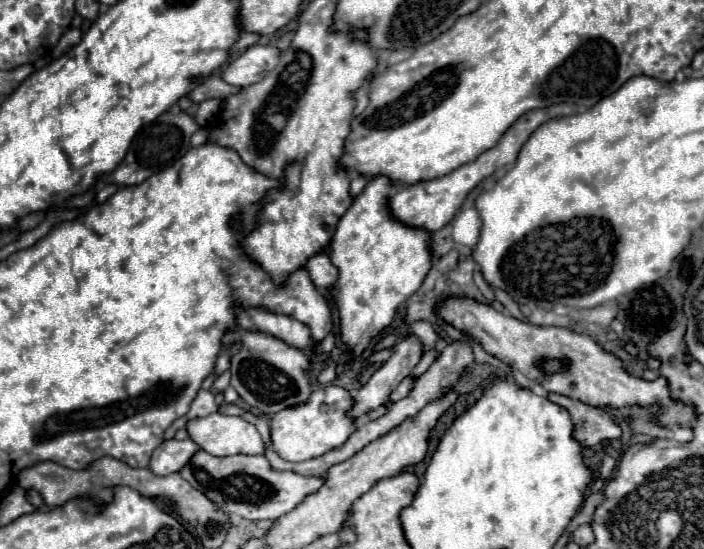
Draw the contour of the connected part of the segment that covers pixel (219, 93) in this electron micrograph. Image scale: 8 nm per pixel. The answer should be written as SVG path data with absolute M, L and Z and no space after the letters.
M213 74L211 78L203 80L203 82L189 94L189 98L191 98L195 104L199 104L199 102L209 100L209 98L223 100L223 98L233 96L233 94L239 94L239 92L241 92L241 88L231 86L231 84L227 84L223 78L219 78L217 74Z

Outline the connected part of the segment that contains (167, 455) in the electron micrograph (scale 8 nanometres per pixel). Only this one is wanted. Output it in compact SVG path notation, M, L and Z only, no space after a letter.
M191 438L187 440L165 440L151 456L149 470L157 476L167 476L173 472L179 472L195 452L199 452L199 444L195 444Z

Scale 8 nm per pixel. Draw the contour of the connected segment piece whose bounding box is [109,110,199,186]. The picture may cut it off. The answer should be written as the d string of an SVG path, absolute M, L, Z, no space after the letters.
M169 110L163 116L159 116L153 124L145 126L133 140L125 160L119 164L119 168L115 168L109 174L109 180L113 184L119 186L133 186L133 184L141 184L143 180L147 180L147 176L153 176L155 172L161 172L163 168L171 166L175 160L179 160L179 156L183 156L183 152L187 152L187 148L191 148L191 136L199 130L197 122L179 110Z

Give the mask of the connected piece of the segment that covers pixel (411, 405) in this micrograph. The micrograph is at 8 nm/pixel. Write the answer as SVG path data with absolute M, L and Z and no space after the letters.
M451 342L451 344L447 344L447 346L441 350L441 354L435 358L435 362L429 366L429 370L427 370L425 374L421 374L421 376L415 380L415 386L413 386L413 390L409 392L407 398L403 398L403 400L399 400L399 402L395 402L395 404L391 404L391 408L389 408L389 412L387 412L385 416L381 416L381 418L377 418L377 420L373 420L373 422L361 424L361 426L357 428L357 432L355 432L341 448L335 448L335 450L331 450L331 452L327 452L327 454L319 456L319 458L305 460L305 462L289 462L289 460L283 460L283 458L281 458L275 450L271 450L271 448L265 450L265 456L267 456L267 460L271 462L271 466L273 466L275 470L293 470L293 472L299 472L299 474L303 474L303 476L323 476L331 466L349 460L353 454L357 454L357 452L359 452L361 448L365 448L369 442L373 442L373 440L377 440L379 436L387 434L391 428L399 426L403 420L415 416L427 402L431 402L431 400L443 396L443 394L459 380L463 368L467 368L473 360L475 360L475 358L473 358L473 350L471 350L471 346L469 346L467 342Z

